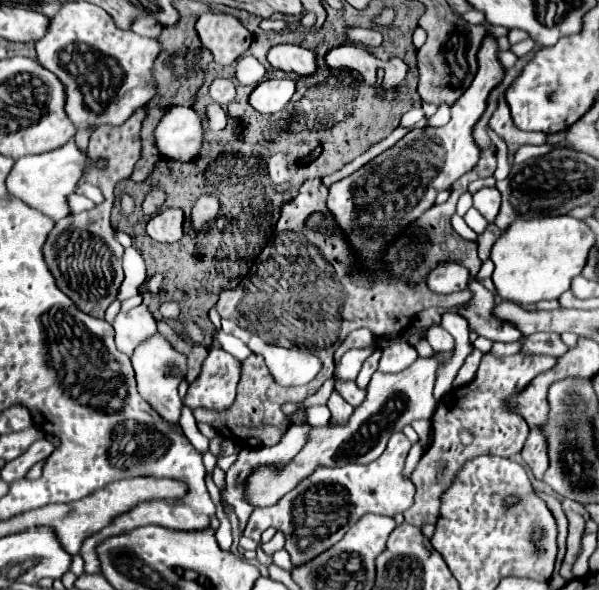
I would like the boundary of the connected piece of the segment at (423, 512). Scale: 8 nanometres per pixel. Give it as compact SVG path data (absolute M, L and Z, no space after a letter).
M492 353L482 355L474 381L446 395L432 417L434 437L432 437L432 445L422 455L418 467L412 473L416 495L414 495L414 505L404 511L406 523L416 527L422 527L424 523L434 525L434 521L438 519L440 497L446 485L450 485L454 473L458 473L458 469L468 459L474 459L478 455L488 455L488 453L494 453L498 457L512 457L522 451L530 429L526 421L522 421L522 417L514 417L514 413L506 413L506 397L510 397L510 393L518 393L522 385L528 385L530 379L534 379L538 373L544 373L546 369L552 369L554 365L556 359L548 355L522 355L522 353L512 357L496 357Z

